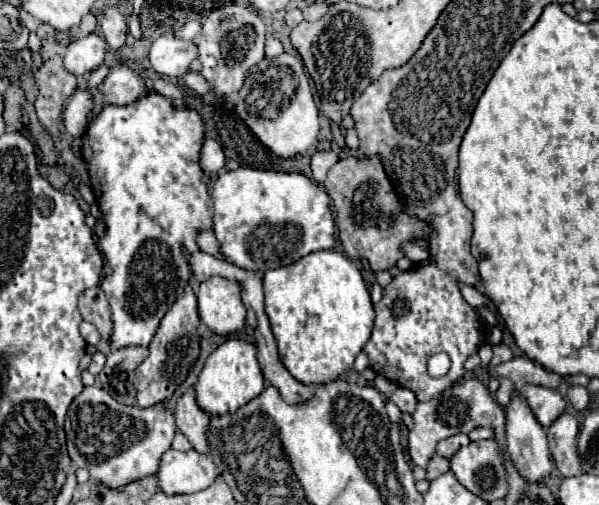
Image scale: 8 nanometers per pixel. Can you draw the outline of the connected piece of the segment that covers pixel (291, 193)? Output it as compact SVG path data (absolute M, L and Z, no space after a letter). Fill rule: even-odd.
M238 167L236 171L224 171L212 185L212 231L220 243L220 253L230 261L244 269L252 271L268 271L286 267L300 257L334 249L334 219L330 211L330 197L324 189L320 189L314 181L300 173L276 173L276 171L260 171L252 167Z

